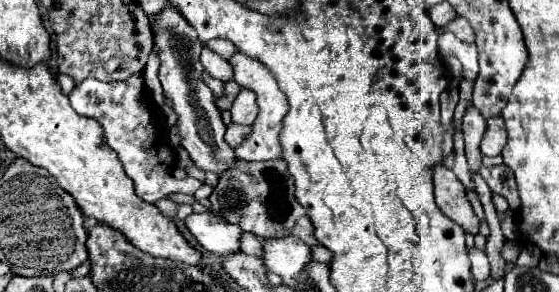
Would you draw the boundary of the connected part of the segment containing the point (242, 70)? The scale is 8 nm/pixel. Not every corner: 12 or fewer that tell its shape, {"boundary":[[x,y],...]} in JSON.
{"boundary":[[237,50],[233,80],[257,96],[241,160],[281,158],[279,128],[287,98],[259,60]]}

